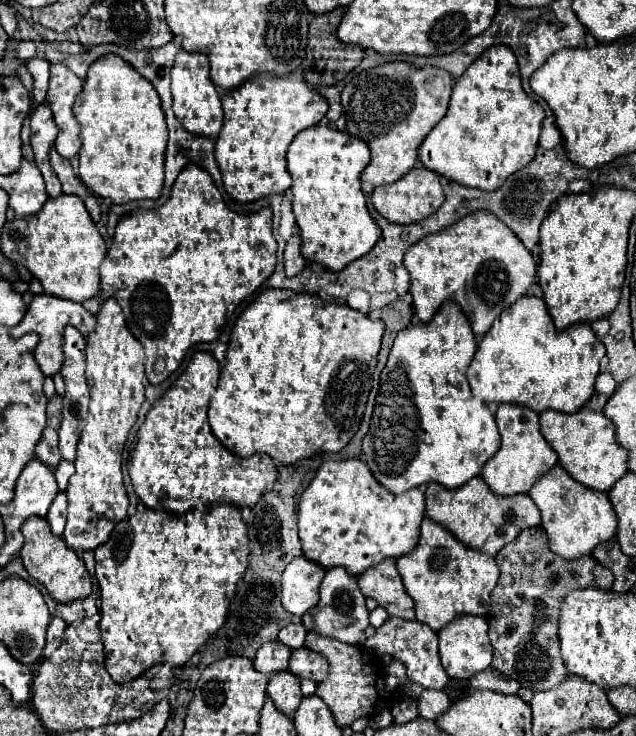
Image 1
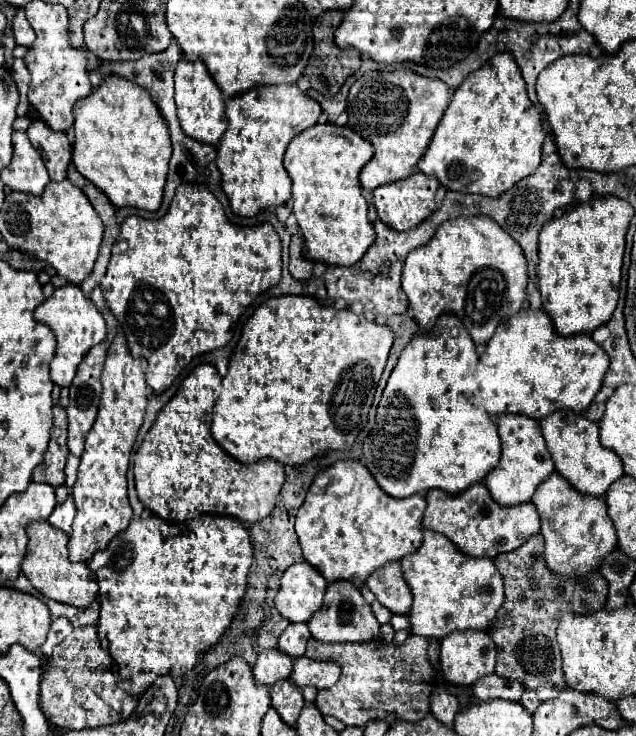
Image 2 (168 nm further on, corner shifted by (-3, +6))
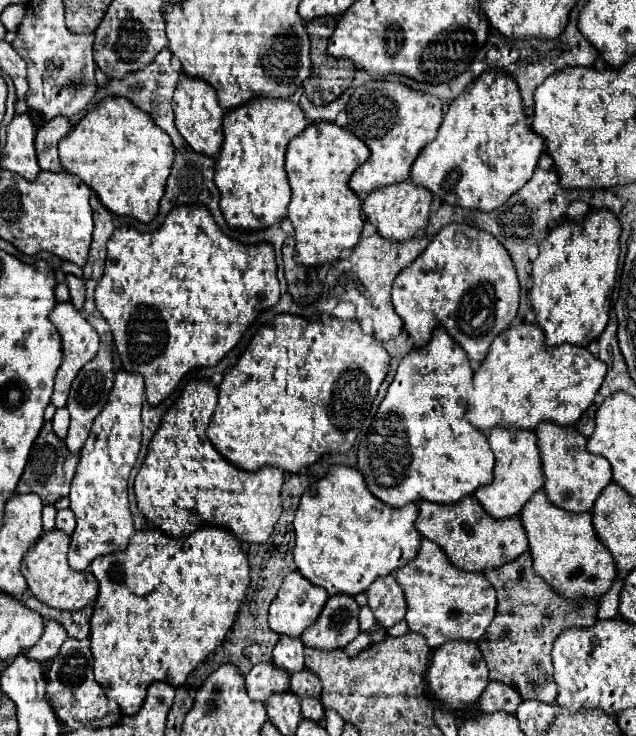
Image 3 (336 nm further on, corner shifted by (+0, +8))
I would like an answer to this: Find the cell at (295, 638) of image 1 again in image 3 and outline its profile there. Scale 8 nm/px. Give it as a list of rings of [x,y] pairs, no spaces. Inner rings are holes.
[[[281,635],[279,643],[273,649],[273,663],[281,669],[287,669],[289,673],[301,671],[305,667],[303,649],[305,649],[305,645],[303,645],[301,637]]]

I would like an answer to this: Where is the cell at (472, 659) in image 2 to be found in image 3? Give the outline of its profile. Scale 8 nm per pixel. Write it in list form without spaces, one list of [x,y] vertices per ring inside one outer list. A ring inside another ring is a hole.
[[[447,641],[447,645],[441,645],[433,651],[433,659],[427,671],[427,685],[433,697],[447,703],[451,709],[461,709],[463,705],[479,699],[489,683],[487,675],[489,669],[475,641]]]

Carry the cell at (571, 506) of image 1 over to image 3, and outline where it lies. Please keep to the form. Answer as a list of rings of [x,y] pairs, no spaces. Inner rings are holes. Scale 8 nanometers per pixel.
[[[539,489],[521,511],[537,575],[553,585],[565,599],[577,599],[581,595],[599,599],[611,587],[617,567],[613,555],[595,535],[591,511],[567,513],[565,509],[555,507],[543,491],[545,489]]]

